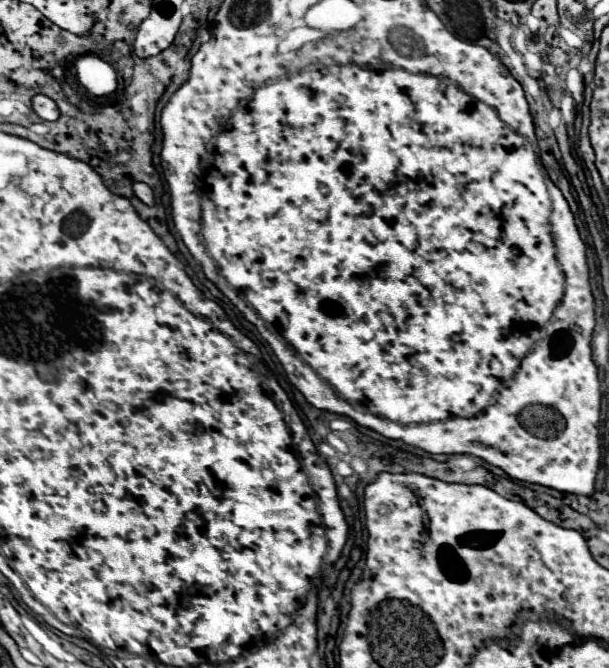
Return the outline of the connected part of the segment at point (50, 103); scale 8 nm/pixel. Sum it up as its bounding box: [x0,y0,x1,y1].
[31,95,59,121]

